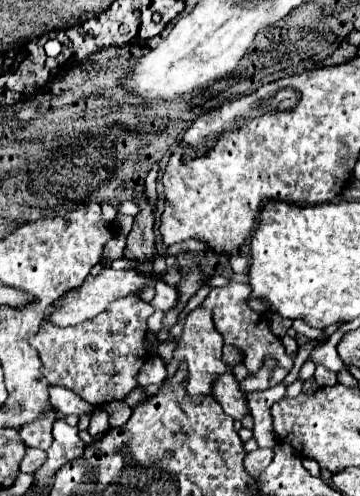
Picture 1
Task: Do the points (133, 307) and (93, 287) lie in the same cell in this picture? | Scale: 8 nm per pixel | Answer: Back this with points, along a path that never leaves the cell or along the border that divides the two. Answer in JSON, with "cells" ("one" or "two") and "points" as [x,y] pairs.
{"cells":"two","points":[[47,321],[61,327],[77,326],[104,312],[112,302],[118,301],[120,298],[130,297],[131,295],[138,295]]}

